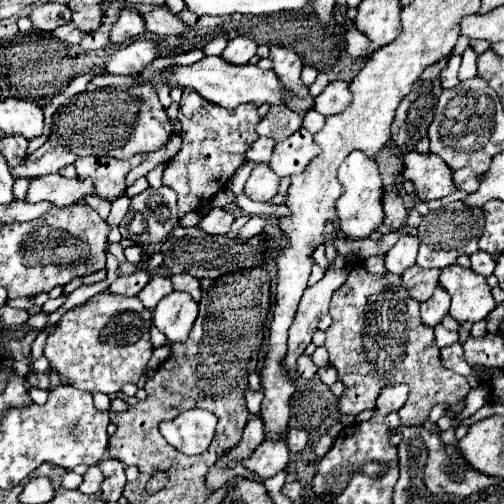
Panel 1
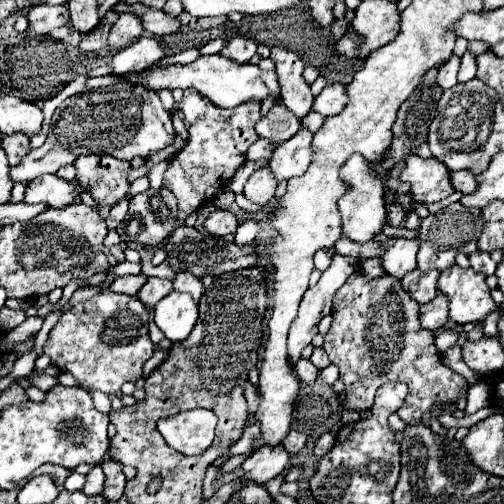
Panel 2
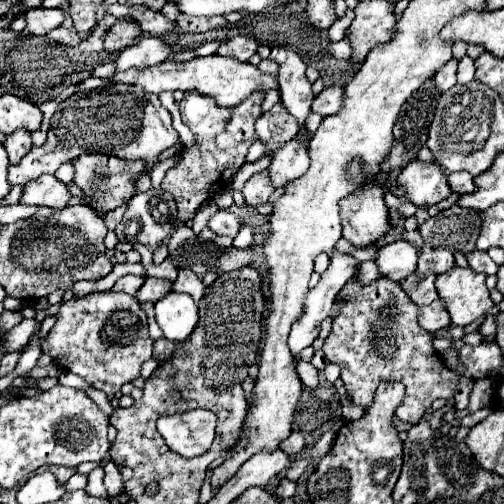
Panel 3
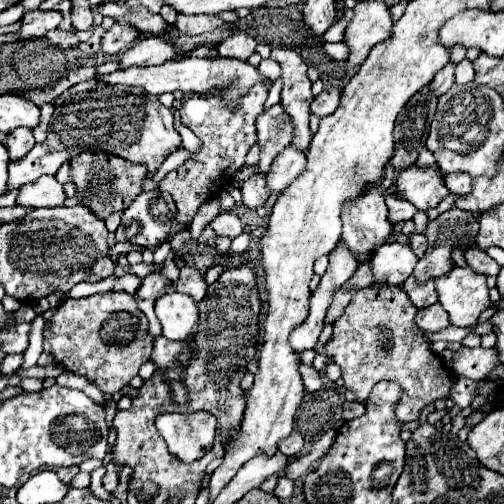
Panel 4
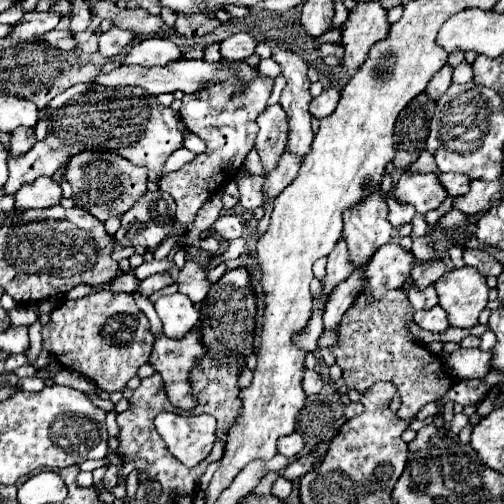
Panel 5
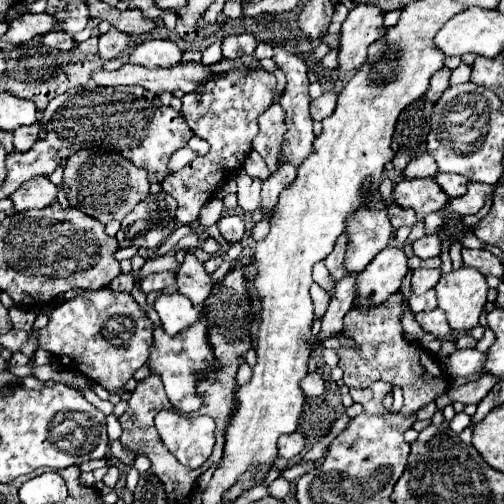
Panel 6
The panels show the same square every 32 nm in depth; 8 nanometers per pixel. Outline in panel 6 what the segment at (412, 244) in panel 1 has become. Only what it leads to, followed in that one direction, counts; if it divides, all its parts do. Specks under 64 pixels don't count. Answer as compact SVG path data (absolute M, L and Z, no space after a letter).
M386 246L358 276L358 290L354 304L374 306L380 304L388 294L400 290L404 276L408 274L408 256L400 248Z

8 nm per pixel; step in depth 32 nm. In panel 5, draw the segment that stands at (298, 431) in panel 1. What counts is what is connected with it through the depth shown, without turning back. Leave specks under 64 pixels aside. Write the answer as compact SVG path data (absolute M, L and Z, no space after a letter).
M292 432L290 436L284 436L278 440L278 452L284 454L286 458L294 458L302 452L304 448L304 438L298 432Z

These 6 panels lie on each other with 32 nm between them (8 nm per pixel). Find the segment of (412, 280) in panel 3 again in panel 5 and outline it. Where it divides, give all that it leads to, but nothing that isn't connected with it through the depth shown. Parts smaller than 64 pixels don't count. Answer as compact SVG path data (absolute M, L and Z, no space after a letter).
M412 280L408 282L408 300L414 310L428 310L438 304L438 296L436 296L436 290L432 284L424 290L418 290Z

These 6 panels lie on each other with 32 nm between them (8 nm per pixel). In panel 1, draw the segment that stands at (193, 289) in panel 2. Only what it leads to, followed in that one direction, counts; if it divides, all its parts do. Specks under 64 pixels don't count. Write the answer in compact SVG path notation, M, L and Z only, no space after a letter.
M176 274L176 276L172 276L172 284L174 284L174 290L188 292L196 302L198 302L200 296L202 296L200 280L194 278L194 276L190 276L190 274Z

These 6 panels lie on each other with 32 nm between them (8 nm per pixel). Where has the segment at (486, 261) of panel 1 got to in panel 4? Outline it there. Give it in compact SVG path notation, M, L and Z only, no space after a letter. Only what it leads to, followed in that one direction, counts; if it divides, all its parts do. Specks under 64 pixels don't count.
M472 248L472 250L464 252L464 258L466 258L468 266L470 266L472 270L476 270L478 274L486 274L486 276L494 274L494 276L496 276L496 274L500 272L500 266L498 266L484 250Z

